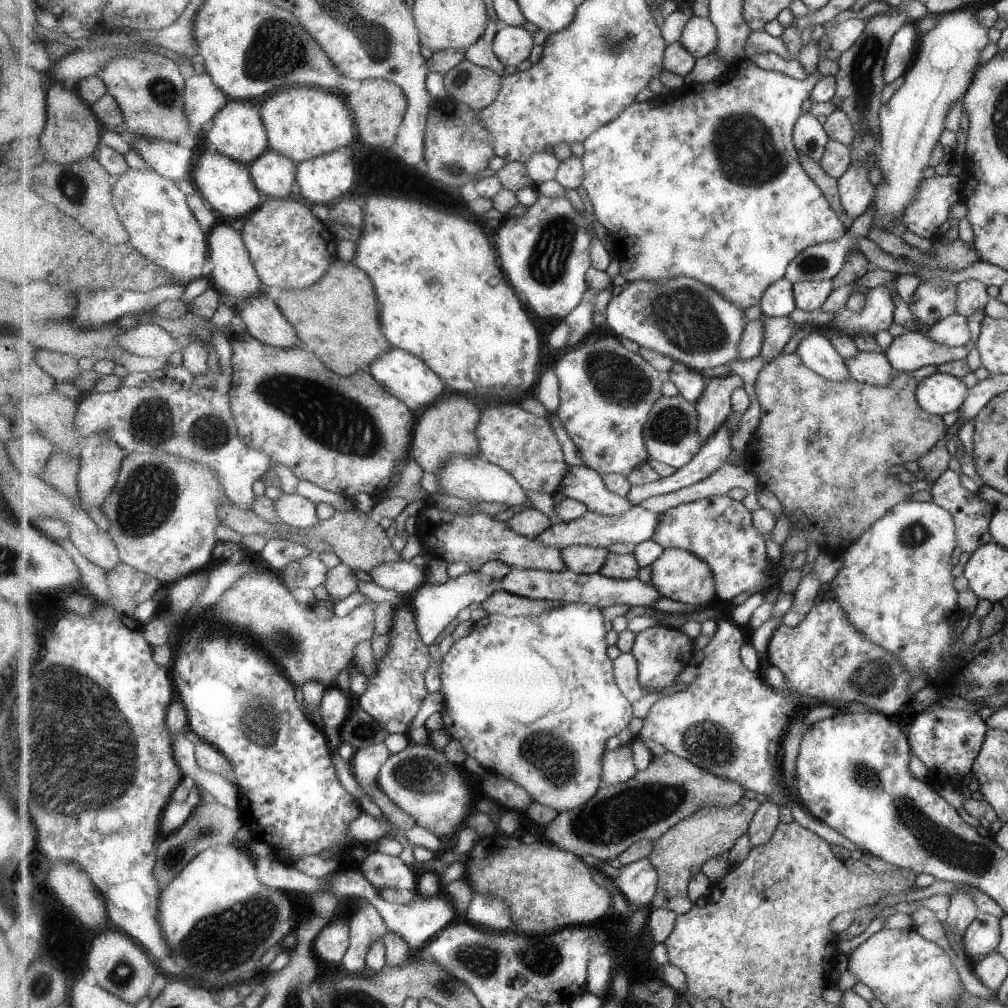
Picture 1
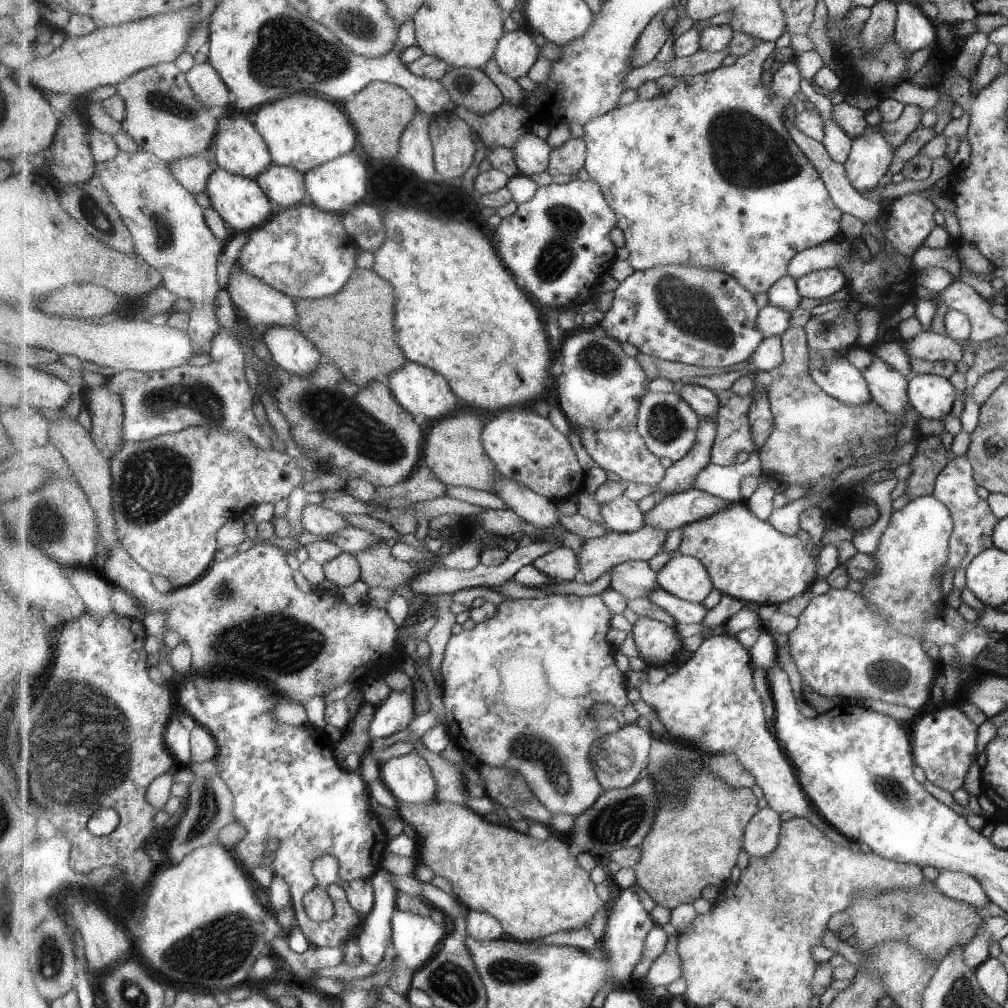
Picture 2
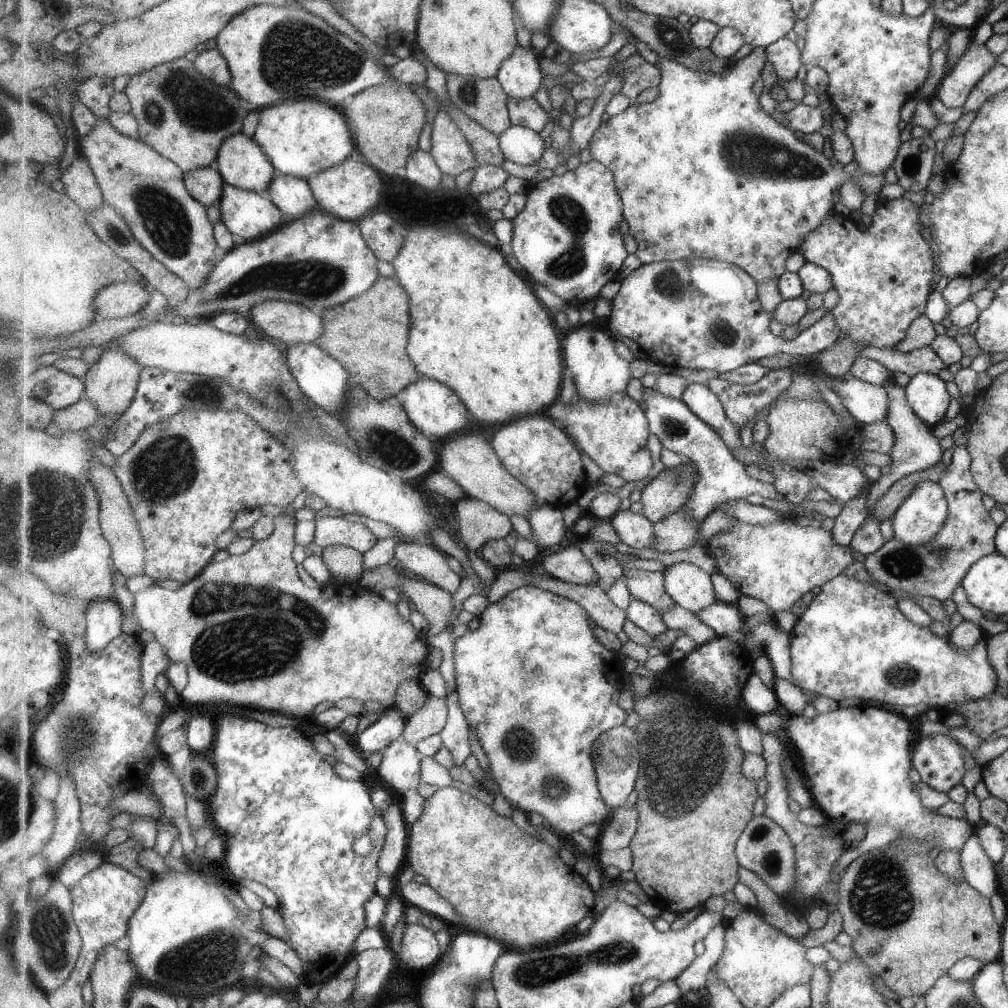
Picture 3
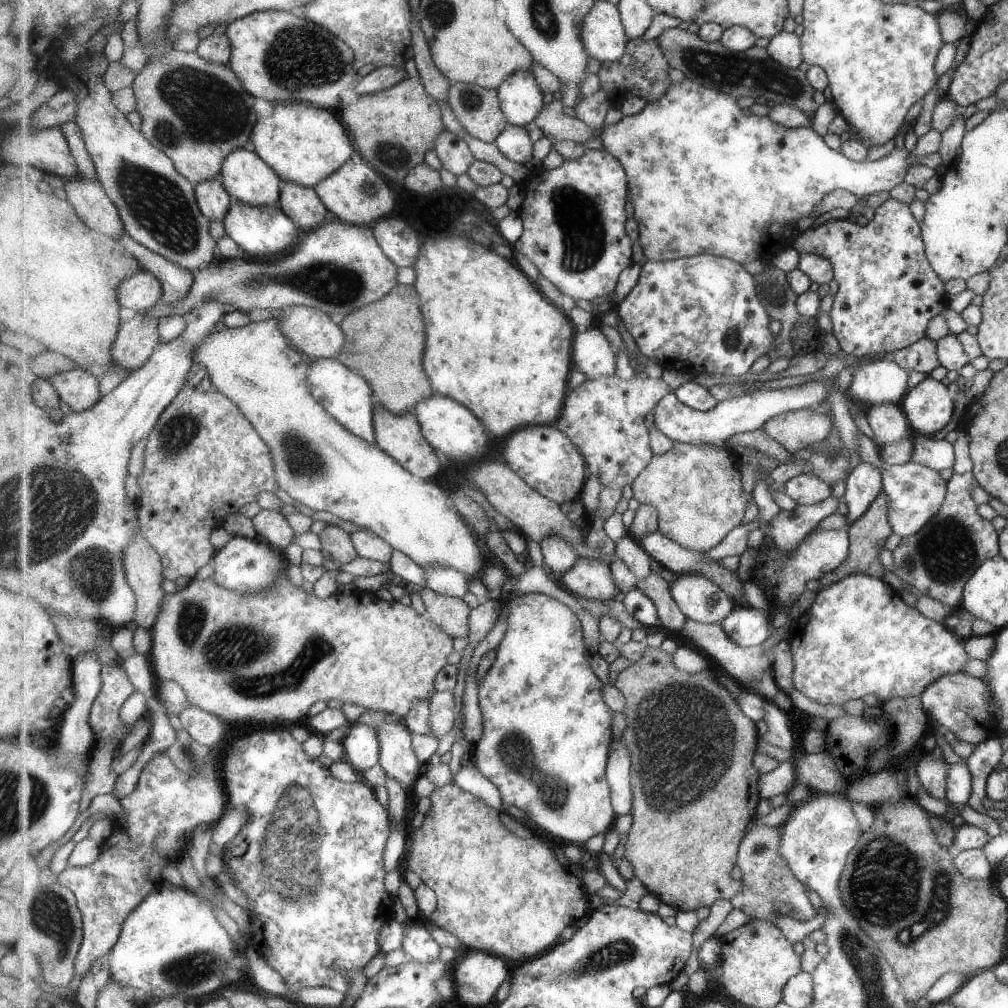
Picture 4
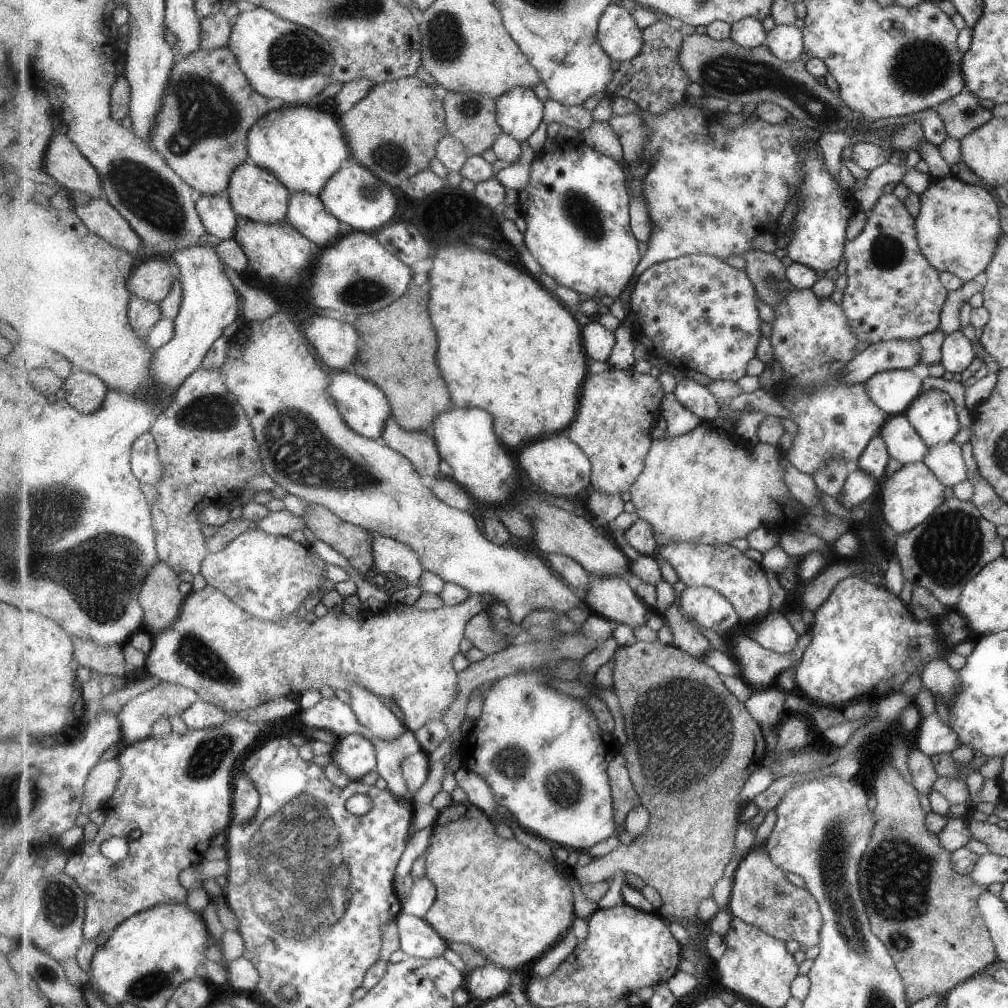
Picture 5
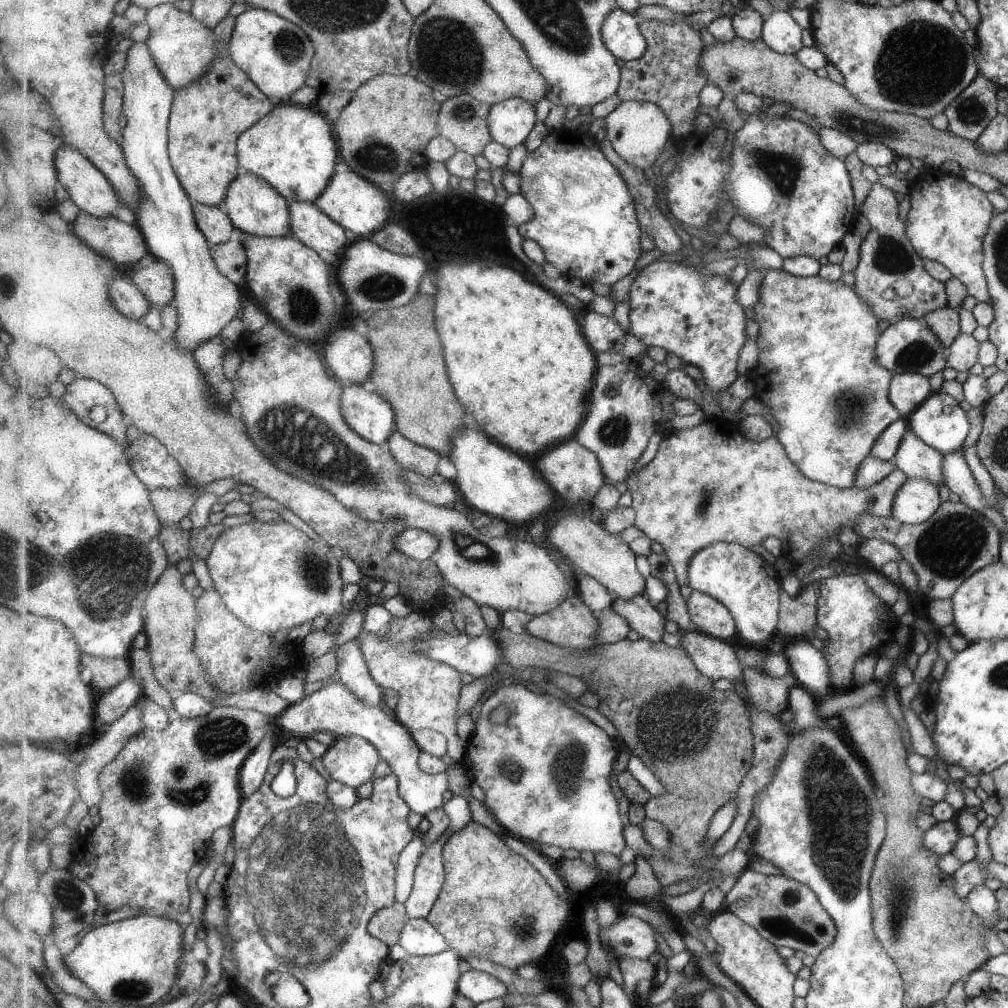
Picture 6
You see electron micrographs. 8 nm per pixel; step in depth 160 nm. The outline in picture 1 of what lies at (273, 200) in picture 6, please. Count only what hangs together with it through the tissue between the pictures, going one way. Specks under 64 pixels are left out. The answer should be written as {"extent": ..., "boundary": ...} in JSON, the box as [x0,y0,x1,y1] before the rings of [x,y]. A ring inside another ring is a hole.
{"extent":[206,100,270,167],"boundary":[[[231,100],[223,110],[215,116],[212,129],[206,132],[209,139],[209,150],[223,154],[231,160],[237,160],[241,164],[250,167],[261,154],[270,149],[266,127],[263,125],[258,103],[245,100]]]}

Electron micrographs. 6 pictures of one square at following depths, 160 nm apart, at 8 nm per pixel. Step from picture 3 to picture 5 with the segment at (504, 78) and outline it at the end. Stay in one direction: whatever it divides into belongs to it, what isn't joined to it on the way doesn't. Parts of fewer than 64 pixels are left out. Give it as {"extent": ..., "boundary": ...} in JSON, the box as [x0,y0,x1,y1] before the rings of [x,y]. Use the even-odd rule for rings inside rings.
{"extent":[497,87,545,142],"boundary":[[[531,87],[509,89],[497,101],[498,123],[505,133],[521,142],[527,140],[544,120],[545,102]]]}

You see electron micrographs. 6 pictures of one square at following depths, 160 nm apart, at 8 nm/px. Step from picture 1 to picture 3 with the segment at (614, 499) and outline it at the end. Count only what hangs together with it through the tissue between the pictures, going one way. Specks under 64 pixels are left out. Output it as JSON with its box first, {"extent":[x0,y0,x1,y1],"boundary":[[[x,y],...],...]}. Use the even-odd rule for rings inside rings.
{"extent":[610,510,656,548],"boundary":[[[620,510],[610,520],[623,543],[632,548],[650,548],[651,543],[656,542],[654,536],[654,522],[642,512],[632,510]]]}

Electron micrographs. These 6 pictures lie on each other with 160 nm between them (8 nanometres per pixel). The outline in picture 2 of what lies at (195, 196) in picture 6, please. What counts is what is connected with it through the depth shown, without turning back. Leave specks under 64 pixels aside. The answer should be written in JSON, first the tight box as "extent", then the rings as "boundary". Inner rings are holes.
{"extent":[116,61,225,163],"boundary":[[[174,61],[159,63],[138,70],[116,87],[118,93],[126,102],[126,117],[122,122],[123,130],[127,131],[137,141],[141,150],[156,154],[168,163],[189,155],[211,153],[216,136],[225,123],[225,118],[220,112],[208,109],[198,99],[187,80],[187,72],[181,72],[175,66]]]}

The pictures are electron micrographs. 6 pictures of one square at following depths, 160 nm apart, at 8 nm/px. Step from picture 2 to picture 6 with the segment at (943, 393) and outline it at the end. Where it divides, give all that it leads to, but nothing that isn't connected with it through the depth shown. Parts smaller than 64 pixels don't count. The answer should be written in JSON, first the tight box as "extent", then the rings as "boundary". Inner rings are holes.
{"extent":[907,392,969,453],"boundary":[[[931,392],[907,416],[909,428],[927,446],[946,453],[957,450],[969,430],[965,412],[945,393]]]}

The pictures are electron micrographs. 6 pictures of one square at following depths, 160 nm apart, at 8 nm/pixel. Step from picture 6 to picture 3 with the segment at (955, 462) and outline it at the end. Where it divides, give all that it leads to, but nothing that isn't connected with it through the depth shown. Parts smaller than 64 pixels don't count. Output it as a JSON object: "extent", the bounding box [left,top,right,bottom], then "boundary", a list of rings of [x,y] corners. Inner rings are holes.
{"extent":[866,380,941,514],"boundary":[[[892,380],[883,381],[882,387],[886,390],[887,397],[887,412],[884,421],[891,427],[894,434],[894,443],[888,456],[891,460],[890,473],[878,477],[875,481],[871,482],[870,489],[866,496],[866,509],[868,514],[874,507],[874,504],[886,493],[890,484],[893,484],[899,477],[911,474],[912,472],[923,470],[928,466],[933,466],[937,461],[941,460],[941,448],[939,448],[939,439],[931,432],[920,418],[917,418],[913,411],[909,408],[904,388],[897,385]]]}

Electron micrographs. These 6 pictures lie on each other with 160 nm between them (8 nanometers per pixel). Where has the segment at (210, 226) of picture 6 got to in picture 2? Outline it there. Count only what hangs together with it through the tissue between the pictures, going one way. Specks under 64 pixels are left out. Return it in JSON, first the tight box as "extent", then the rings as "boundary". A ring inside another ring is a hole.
{"extent":[169,154,215,194],"boundary":[[[210,154],[189,155],[169,163],[172,173],[193,194],[206,192],[211,173],[215,170]]]}

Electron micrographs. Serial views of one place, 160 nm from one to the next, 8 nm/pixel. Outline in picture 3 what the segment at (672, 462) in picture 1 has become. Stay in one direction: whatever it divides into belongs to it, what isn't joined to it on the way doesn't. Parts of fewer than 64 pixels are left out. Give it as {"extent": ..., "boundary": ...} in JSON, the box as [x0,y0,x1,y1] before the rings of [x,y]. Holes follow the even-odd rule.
{"extent":[626,378,779,525],"boundary":[[[631,378],[627,386],[626,395],[645,411],[647,424],[650,425],[652,434],[659,438],[661,445],[681,458],[695,462],[698,467],[698,481],[684,510],[687,519],[700,525],[718,504],[731,499],[745,499],[749,494],[757,493],[765,498],[777,498],[779,492],[775,485],[750,477],[746,465],[735,458],[723,438],[715,432],[715,428],[697,416],[683,399],[667,396],[657,389],[645,388],[639,379],[634,378]]]}

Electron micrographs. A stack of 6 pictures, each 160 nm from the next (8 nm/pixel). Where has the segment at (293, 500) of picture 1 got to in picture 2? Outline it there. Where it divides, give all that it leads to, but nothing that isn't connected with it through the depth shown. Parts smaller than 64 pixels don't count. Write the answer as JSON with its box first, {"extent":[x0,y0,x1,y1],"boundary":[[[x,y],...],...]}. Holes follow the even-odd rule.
{"extent":[301,504,347,536],"boundary":[[[308,504],[301,512],[303,530],[317,536],[334,535],[347,526],[347,520],[334,510]]]}

